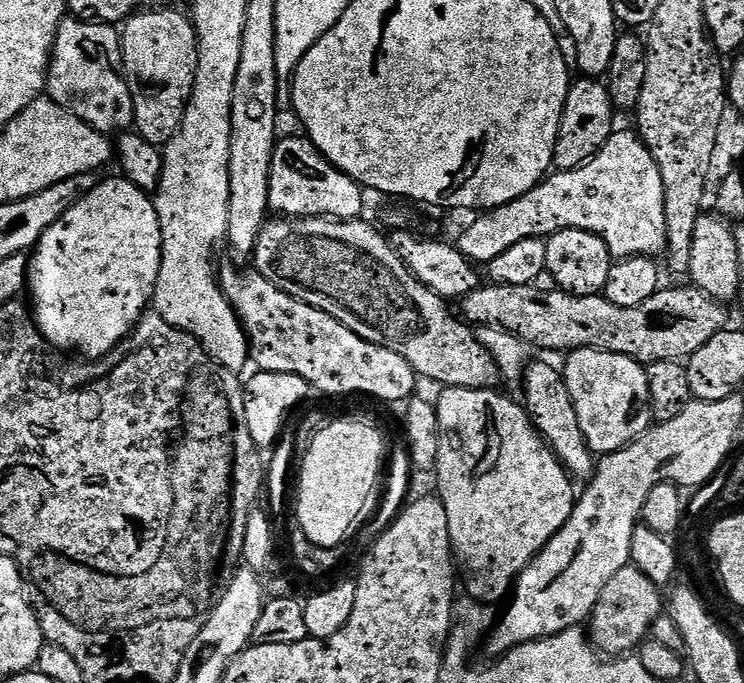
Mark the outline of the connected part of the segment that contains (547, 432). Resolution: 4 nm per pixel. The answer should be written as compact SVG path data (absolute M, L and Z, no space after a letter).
M531 361L522 374L523 380L526 392L524 406L540 435L544 437L549 448L559 458L570 476L577 481L589 481L595 472L596 458L585 441L585 435L582 434L582 428L578 423L577 410L574 409L574 402L570 398L569 387L566 386L561 369L546 362L532 363Z

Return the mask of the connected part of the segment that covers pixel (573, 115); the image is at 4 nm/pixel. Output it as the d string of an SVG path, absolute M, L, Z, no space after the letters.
M580 78L568 89L566 106L562 110L562 122L558 130L558 142L554 146L553 165L559 171L569 172L593 160L614 131L614 109L607 83L596 78Z

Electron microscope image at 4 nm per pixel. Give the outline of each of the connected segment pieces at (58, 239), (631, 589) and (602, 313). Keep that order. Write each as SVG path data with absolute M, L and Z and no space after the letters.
M117 178L117 180L101 179L94 190L90 190L90 194L86 194L74 206L70 206L70 210L66 210L66 214L62 214L62 218L58 218L58 222L54 222L54 226L50 226L50 230L46 230L46 234L42 234L42 238L36 243L36 247L30 256L28 265L28 286L27 291L32 292L32 300L30 299L30 312L36 322L44 339L49 345L56 350L64 350L60 348L69 348L72 352L81 352L84 356L97 356L103 358L140 323L145 315L144 307L153 303L156 294L156 283L160 277L160 264L164 261L164 242L166 233L160 228L160 219L156 213L156 206L153 197L141 190L138 186L134 186L130 181Z
M629 566L618 570L610 582L606 582L606 590L602 590L602 598L598 598L596 609L592 611L590 639L601 653L612 658L620 658L632 654L649 639L652 624L666 608L666 600L660 597L661 585L655 584L642 570Z
M485 283L475 288L469 296L463 297L464 312L462 316L473 326L489 326L516 336L525 345L537 344L548 352L567 354L580 348L593 348L603 352L613 352L637 360L639 364L650 365L656 362L687 361L689 357L701 350L702 346L726 328L728 316L724 313L725 305L721 301L707 296L702 289L695 286L688 288L661 287L642 306L614 306L603 296L575 296L569 292L553 290L551 287L540 288L536 284L526 286L506 286L505 284Z

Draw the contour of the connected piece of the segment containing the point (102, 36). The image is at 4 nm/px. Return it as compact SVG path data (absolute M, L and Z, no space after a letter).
M92 18L61 20L52 47L52 63L48 65L46 92L55 104L70 110L99 132L120 134L133 127L136 115L132 85L124 73L121 33L112 26Z

